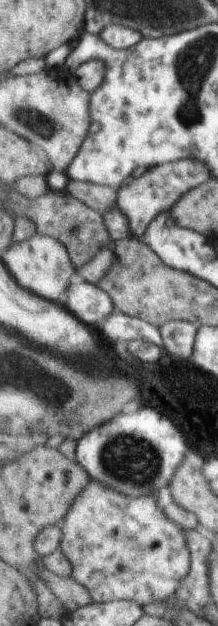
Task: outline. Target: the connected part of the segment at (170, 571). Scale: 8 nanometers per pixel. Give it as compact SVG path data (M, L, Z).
M90 478L88 486L82 490L82 494L76 498L72 508L68 510L66 518L62 521L60 529L62 530L62 540L60 540L60 548L66 558L70 560L72 564L72 574L70 577L80 582L88 592L90 592L90 598L93 602L112 602L119 601L120 599L129 599L132 602L139 602L143 607L155 605L156 602L172 602L172 598L176 598L176 591L181 586L181 582L187 577L189 570L191 569L191 550L188 546L188 540L186 534L184 534L183 528L170 519L165 510L158 508L155 494L144 494L140 498L134 498L134 496L128 496L128 494L122 494L120 490L110 490L108 486L104 486L104 482L98 482L94 478Z

